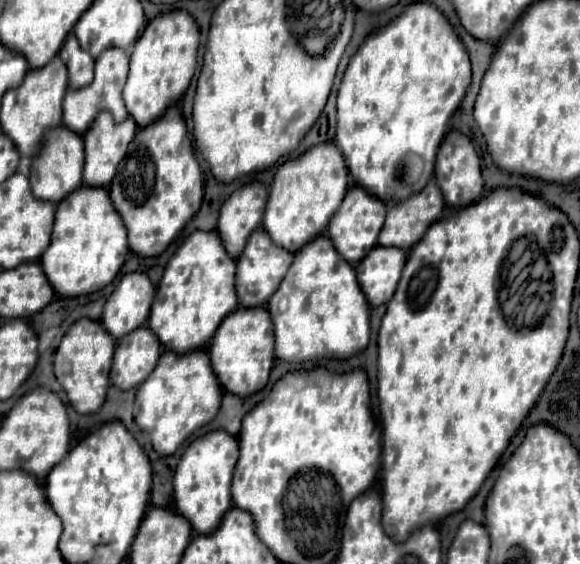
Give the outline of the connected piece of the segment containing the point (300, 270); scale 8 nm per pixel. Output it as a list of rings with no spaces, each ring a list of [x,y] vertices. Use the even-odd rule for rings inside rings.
[[[318,236],[294,254],[294,262],[268,302],[274,324],[274,356],[288,364],[318,362],[322,358],[348,360],[364,352],[370,340],[370,306],[362,294],[354,268],[336,252],[328,236]]]

